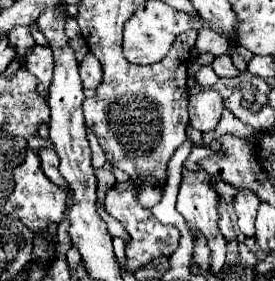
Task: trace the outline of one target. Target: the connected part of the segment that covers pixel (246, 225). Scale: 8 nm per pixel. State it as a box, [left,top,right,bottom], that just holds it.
[233,189,259,237]

